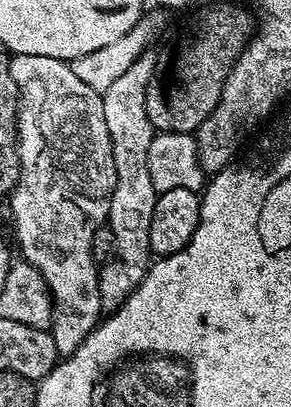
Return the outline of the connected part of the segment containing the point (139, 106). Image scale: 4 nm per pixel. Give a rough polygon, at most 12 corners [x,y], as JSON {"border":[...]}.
{"border":[[139,55],[102,93],[116,184],[106,226],[114,257],[100,297],[119,305],[150,266],[158,193],[146,161],[154,134]]}

